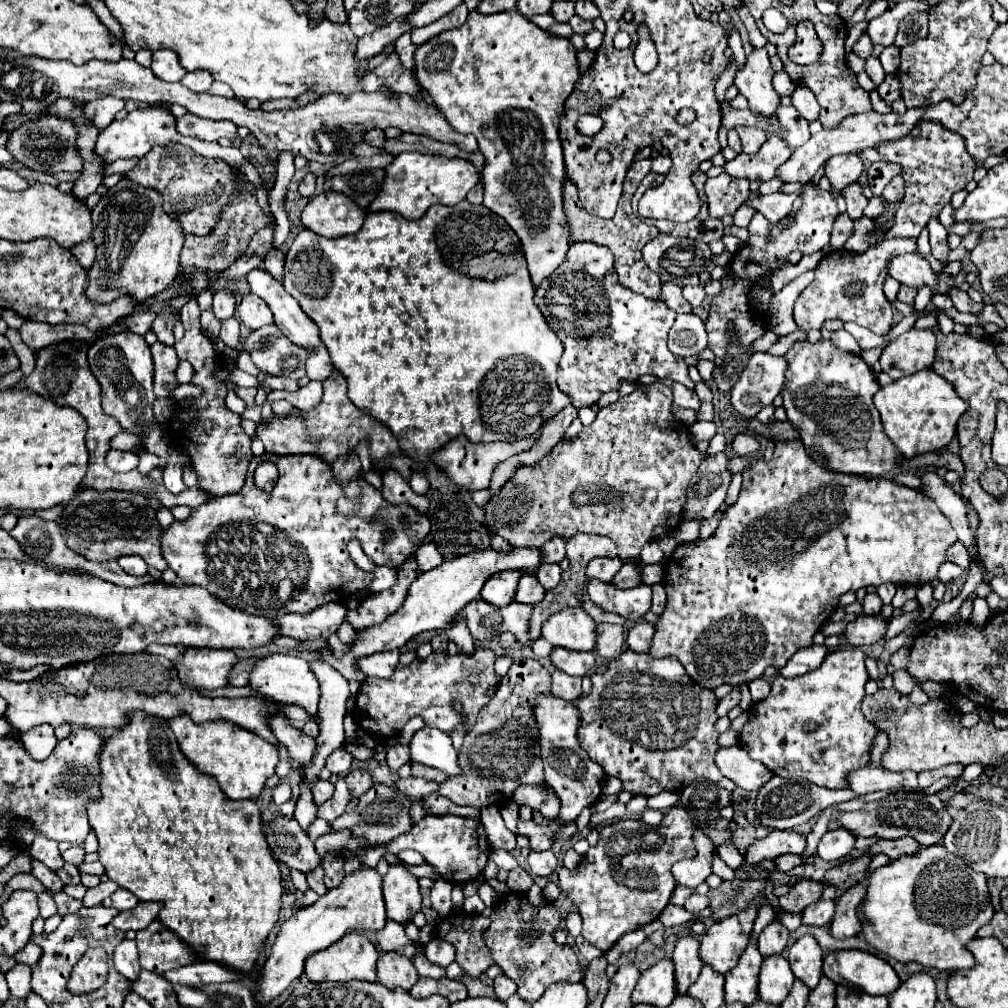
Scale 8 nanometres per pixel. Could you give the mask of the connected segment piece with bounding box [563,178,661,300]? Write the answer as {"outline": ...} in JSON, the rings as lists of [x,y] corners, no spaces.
{"outline":[[[565,178],[563,208],[565,208],[565,216],[567,216],[569,234],[571,234],[569,238],[573,238],[573,242],[585,240],[585,242],[593,242],[599,246],[607,246],[615,256],[615,272],[619,276],[619,282],[635,294],[643,294],[647,298],[661,300],[661,280],[657,274],[653,274],[647,268],[647,264],[643,262],[643,256],[641,256],[643,244],[647,244],[649,240],[653,240],[659,234],[655,228],[643,224],[643,220],[639,220],[637,216],[615,216],[611,220],[601,220],[597,216],[589,216],[585,212],[585,208],[581,208],[581,202],[577,198],[577,188],[571,184],[569,178]]]}

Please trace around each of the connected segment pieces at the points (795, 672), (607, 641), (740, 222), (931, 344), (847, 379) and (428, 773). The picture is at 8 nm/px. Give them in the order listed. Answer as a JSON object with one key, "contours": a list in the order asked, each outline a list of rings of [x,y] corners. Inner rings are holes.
{"contours":[[[[811,644],[807,648],[801,648],[793,654],[793,658],[787,662],[787,666],[781,670],[781,676],[795,678],[801,674],[807,674],[815,668],[819,668],[827,656],[827,648],[823,644]]],[[[597,624],[597,656],[605,656],[611,660],[613,656],[619,656],[623,652],[625,628],[619,624]]],[[[743,204],[737,212],[733,215],[733,221],[736,226],[739,227],[747,227],[755,214],[755,210],[751,208],[751,206],[747,206],[747,204]]],[[[911,328],[909,332],[895,338],[883,350],[881,360],[879,360],[881,368],[893,380],[931,368],[935,360],[935,344],[937,344],[935,332]]],[[[821,338],[815,344],[807,340],[797,340],[785,354],[785,360],[785,388],[781,390],[783,406],[787,410],[787,418],[799,430],[803,444],[821,452],[827,468],[843,474],[885,476],[889,472],[895,472],[899,466],[899,452],[889,440],[889,436],[883,432],[879,412],[873,406],[873,396],[879,390],[879,382],[873,370],[861,360],[861,356],[839,350],[831,340]]],[[[411,762],[411,776],[419,776],[419,778],[429,778],[429,780],[435,780],[435,782],[445,782],[447,776],[443,772],[437,772],[425,764],[419,764],[419,762]]]]}

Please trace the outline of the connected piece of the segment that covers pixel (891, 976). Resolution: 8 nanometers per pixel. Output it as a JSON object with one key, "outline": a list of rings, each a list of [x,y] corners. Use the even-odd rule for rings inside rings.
{"outline":[[[833,952],[823,960],[823,974],[835,984],[845,980],[871,996],[889,996],[901,984],[895,970],[869,952]]]}

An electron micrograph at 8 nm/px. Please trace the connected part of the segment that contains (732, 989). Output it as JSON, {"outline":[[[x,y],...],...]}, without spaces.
{"outline":[[[749,944],[739,964],[725,976],[725,1002],[741,1002],[751,1006],[757,1000],[757,978],[763,956],[757,952],[757,944]]]}

